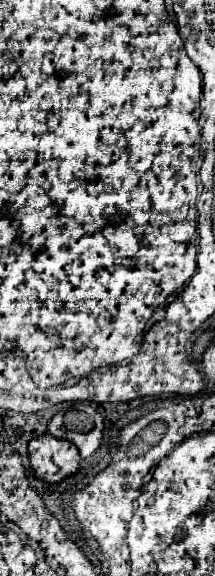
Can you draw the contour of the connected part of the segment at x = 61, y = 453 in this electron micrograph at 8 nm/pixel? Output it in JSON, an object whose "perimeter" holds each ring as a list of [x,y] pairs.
{"perimeter":[[[42,435],[30,441],[30,463],[38,479],[60,483],[76,475],[80,467],[80,453],[70,441]]]}

